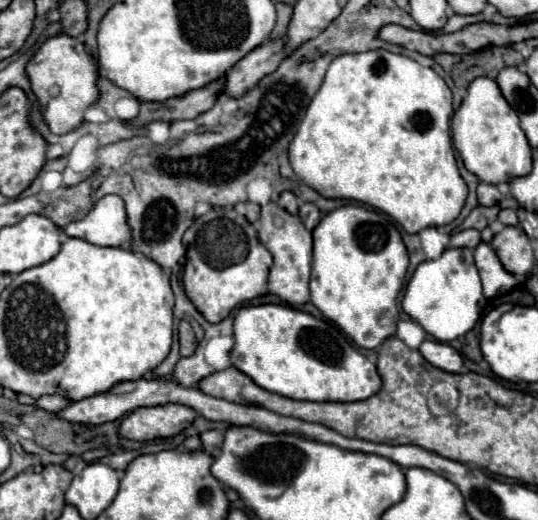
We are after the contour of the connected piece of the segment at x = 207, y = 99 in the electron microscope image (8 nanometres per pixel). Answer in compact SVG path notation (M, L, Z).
M225 78L213 82L205 88L187 92L185 96L179 96L179 98L169 98L165 102L141 102L139 116L135 120L131 120L129 124L145 126L151 120L171 122L171 120L197 118L199 114L207 112L215 104L215 100L223 92L223 88L225 88Z

